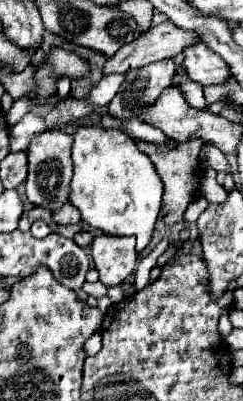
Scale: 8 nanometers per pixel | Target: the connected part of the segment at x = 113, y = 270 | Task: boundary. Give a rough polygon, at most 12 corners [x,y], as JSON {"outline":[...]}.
{"outline":[[95,237],[99,281],[121,285],[137,267],[135,239]]}

